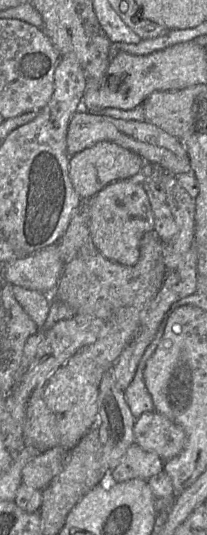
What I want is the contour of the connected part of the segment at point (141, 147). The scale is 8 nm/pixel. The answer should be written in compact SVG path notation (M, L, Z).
M85 110L76 111L70 118L66 134L66 151L69 156L98 142L113 142L139 154L146 162L172 175L189 173L191 163L182 141L148 121L116 119Z

